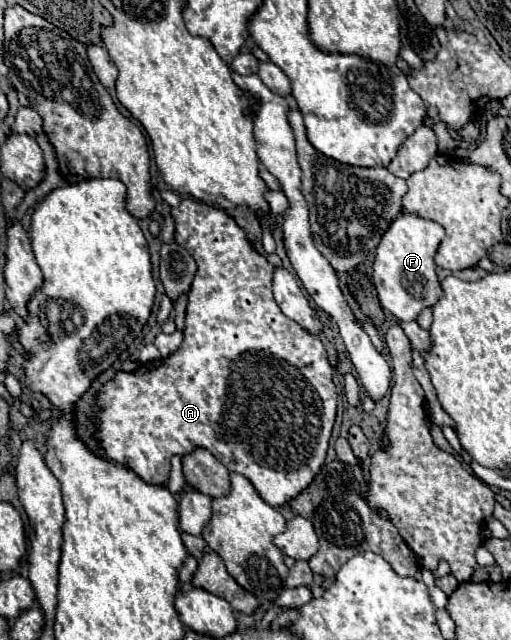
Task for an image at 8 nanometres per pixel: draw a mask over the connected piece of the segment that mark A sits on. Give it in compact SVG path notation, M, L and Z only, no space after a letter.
M183 199L179 207L171 209L171 215L177 223L175 241L179 245L183 245L197 263L197 273L195 273L195 279L193 279L191 291L189 291L187 319L185 319L185 331L183 331L185 339L183 339L181 347L173 355L169 355L167 359L157 359L157 361L145 363L145 365L141 365L139 369L135 369L131 373L119 371L117 377L103 387L103 391L97 397L97 401L101 405L101 411L99 411L99 441L101 441L101 447L105 449L105 453L111 461L129 467L131 471L135 471L141 479L145 479L151 485L165 485L167 483L169 469L171 469L171 463L169 463L171 455L175 455L175 453L185 455L195 447L205 447L229 471L245 475L253 483L253 487L259 491L259 495L263 497L265 503L269 503L271 507L287 505L291 499L295 499L313 481L313 477L319 473L319 469L321 469L321 465L325 463L325 457L327 457L327 445L329 445L331 429L333 429L333 423L335 423L337 391L335 391L335 385L333 385L333 371L329 367L325 347L323 347L319 337L311 335L299 323L285 317L283 311L277 307L277 303L273 299L273 293L271 293L273 265L267 263L265 255L259 255L259 253L253 251L253 247L247 241L245 233L237 227L237 223L233 221L231 215L227 215L225 211L219 211L215 207L197 203L193 199Z

